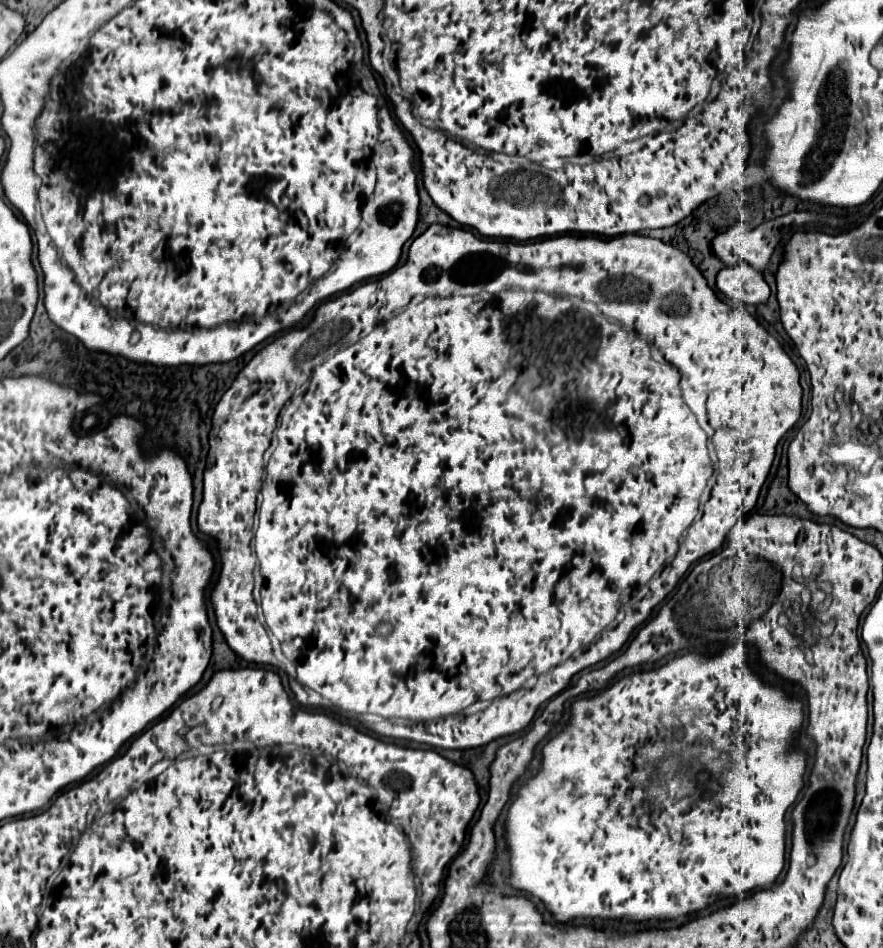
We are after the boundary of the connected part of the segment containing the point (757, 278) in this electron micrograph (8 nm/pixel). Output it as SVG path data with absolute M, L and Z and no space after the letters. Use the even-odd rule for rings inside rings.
M749 264L723 268L717 276L717 288L721 290L729 304L737 307L746 304L751 306L765 304L771 294L763 274L751 268Z

